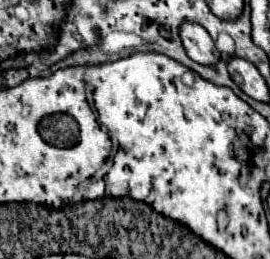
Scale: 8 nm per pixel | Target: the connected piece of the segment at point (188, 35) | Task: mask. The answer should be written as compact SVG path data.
M183 21L179 25L179 37L187 55L203 65L213 65L221 59L221 53L215 49L215 41L209 37L207 29L195 21Z

